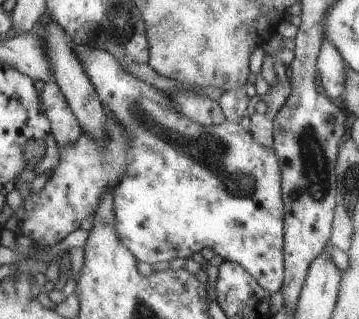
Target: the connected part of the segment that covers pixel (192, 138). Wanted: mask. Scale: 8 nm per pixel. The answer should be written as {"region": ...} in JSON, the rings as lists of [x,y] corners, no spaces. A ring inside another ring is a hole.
{"region":[[[71,38],[71,42],[73,42],[73,48],[75,52],[80,56],[80,61],[83,63],[83,66],[85,67],[85,70],[87,71],[89,78],[93,81],[93,84],[96,87],[99,96],[103,101],[104,107],[107,110],[107,114],[110,114],[110,116],[117,123],[120,123],[126,129],[127,136],[130,137],[130,147],[127,149],[128,155],[130,156],[130,163],[128,164],[127,172],[124,174],[122,181],[117,186],[116,199],[114,200],[115,212],[116,212],[115,216],[116,219],[118,220],[118,222],[116,223],[116,229],[118,230],[118,235],[120,236],[120,239],[123,241],[123,244],[137,257],[138,261],[147,262],[147,264],[150,265],[155,264],[155,262],[169,263],[171,262],[171,260],[175,260],[175,258],[183,258],[185,260],[190,259],[191,256],[193,256],[193,254],[197,254],[197,252],[201,252],[201,250],[203,250],[203,248],[205,248],[206,246],[211,248],[216,254],[219,254],[219,256],[221,256],[224,261],[233,261],[242,264],[247,269],[247,272],[250,272],[263,285],[263,288],[266,288],[269,292],[273,293],[273,292],[277,292],[277,290],[282,290],[284,285],[285,271],[286,271],[286,254],[285,254],[286,208],[284,204],[284,192],[282,189],[282,164],[280,163],[279,157],[277,156],[274,147],[266,147],[263,146],[262,144],[259,144],[259,141],[255,140],[255,137],[252,135],[252,132],[250,130],[245,130],[245,128],[239,125],[239,123],[225,121],[217,126],[215,125],[205,126],[199,124],[196,120],[190,119],[187,115],[180,113],[177,109],[174,109],[172,107],[171,94],[165,93],[162,90],[159,90],[157,87],[151,86],[151,84],[145,82],[145,80],[143,80],[142,78],[139,78],[138,76],[131,74],[131,72],[129,72],[125,68],[125,65],[121,64],[118,58],[116,56],[113,56],[113,54],[111,54],[111,52],[109,52],[107,49],[102,49],[99,47],[94,47],[93,45],[86,45],[83,43],[79,43],[78,45],[75,45],[75,42],[72,40],[72,38]]]}

